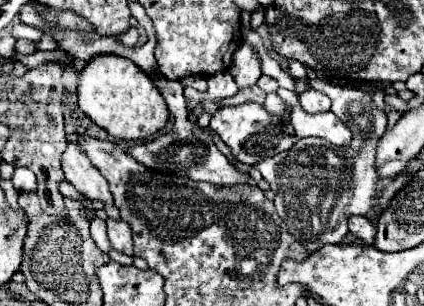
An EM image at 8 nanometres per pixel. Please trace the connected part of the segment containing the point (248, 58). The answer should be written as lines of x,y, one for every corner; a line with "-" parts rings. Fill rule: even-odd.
241,44
241,48
235,52
233,66
229,68
229,72
235,76
239,88
253,86
261,78
261,60
251,44

